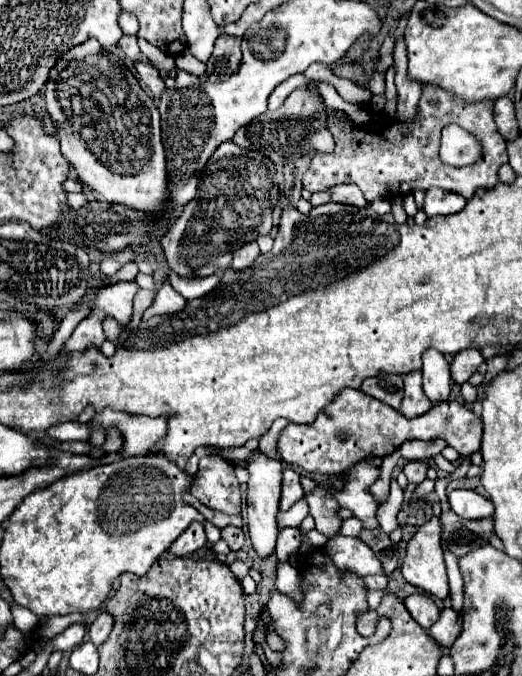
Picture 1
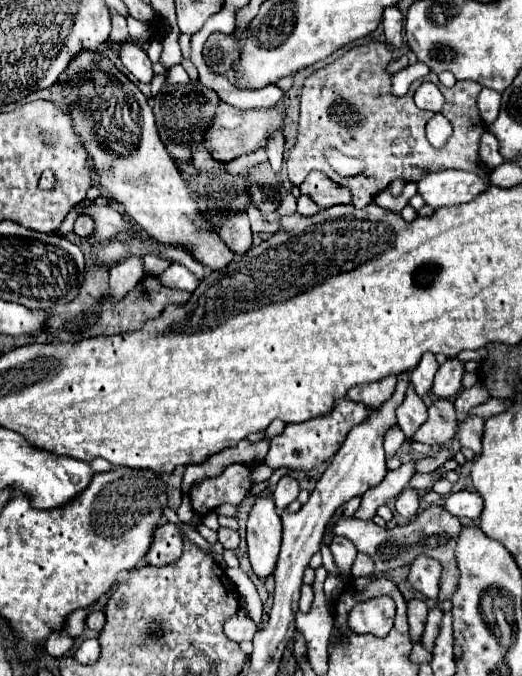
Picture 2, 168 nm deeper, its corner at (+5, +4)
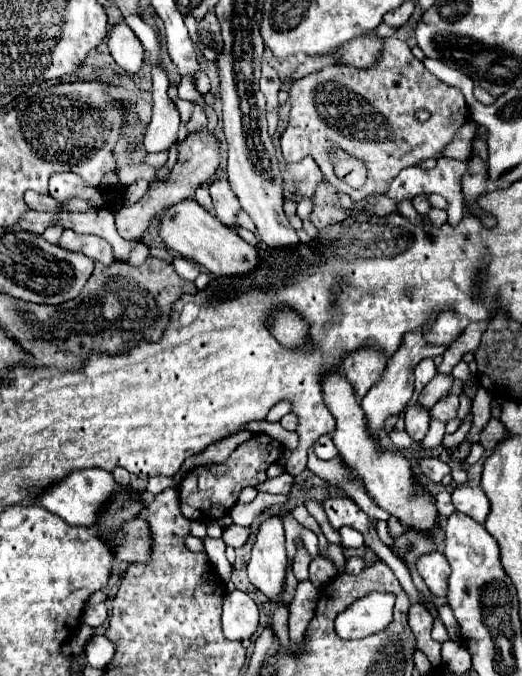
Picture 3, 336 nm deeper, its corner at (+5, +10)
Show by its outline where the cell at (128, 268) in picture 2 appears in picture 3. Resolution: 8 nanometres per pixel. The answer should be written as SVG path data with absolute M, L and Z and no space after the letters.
M142 241L138 243L138 247L134 247L132 251L130 251L130 257L128 257L128 263L130 265L134 265L134 267L138 267L138 265L142 265L144 263L144 259L148 257L148 245L144 245Z

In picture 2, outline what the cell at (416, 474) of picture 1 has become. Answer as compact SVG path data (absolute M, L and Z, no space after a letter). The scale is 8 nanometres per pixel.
M436 449L428 457L418 459L416 461L416 469L418 469L418 473L432 473L440 465L444 465L448 459L452 459L452 451L450 449Z

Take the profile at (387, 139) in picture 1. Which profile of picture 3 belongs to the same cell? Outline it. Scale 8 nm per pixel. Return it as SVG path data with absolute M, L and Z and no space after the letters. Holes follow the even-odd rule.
M396 37L384 39L374 67L324 67L294 81L290 97L290 123L280 139L284 161L298 163L302 157L312 157L322 169L324 179L338 191L348 193L354 201L362 201L368 193L384 193L402 169L422 159L442 157L444 147L470 119L462 91L434 77L422 61L412 55L410 47ZM420 109L430 111L430 119L424 123L416 119L416 111ZM328 143L336 143L366 161L368 179L362 189L352 189L336 177L326 155Z

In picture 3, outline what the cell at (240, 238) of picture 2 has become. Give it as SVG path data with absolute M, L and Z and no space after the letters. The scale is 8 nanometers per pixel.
M218 179L212 183L210 187L210 197L212 197L212 203L214 203L214 211L216 211L216 217L228 225L230 229L238 229L238 211L242 209L238 205L238 197L234 197L234 191L230 189L230 183L228 179Z

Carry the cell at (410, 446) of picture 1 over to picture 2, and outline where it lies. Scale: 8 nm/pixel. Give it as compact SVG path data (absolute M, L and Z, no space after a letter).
M446 399L434 401L428 407L428 415L430 415L428 421L416 431L412 441L420 441L430 447L446 445L456 435L456 425L458 425L458 417L452 401Z

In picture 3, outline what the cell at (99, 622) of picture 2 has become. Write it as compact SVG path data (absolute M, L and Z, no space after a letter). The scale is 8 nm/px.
M104 603L100 605L88 605L84 607L84 613L82 613L82 621L90 627L100 627L108 617L108 607Z

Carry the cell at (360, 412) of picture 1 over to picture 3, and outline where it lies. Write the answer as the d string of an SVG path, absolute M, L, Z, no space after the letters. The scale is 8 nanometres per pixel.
M490 419L488 421L488 425L480 431L480 445L486 449L486 451L490 451L490 449L494 449L496 447L496 443L498 441L502 441L506 437L506 427L502 425L502 421L500 419Z

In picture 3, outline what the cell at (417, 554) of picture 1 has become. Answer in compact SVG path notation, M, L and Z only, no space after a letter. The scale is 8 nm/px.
M434 551L434 553L426 553L426 555L418 557L416 569L418 569L420 577L424 579L424 583L428 585L432 595L446 597L448 577L450 577L450 563L448 563L444 553Z

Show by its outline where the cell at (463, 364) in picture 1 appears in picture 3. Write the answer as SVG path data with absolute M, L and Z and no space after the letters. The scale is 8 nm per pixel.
M438 373L438 375L422 389L418 403L420 403L424 409L430 409L436 401L440 401L440 399L446 397L446 395L450 395L452 385L454 385L454 377L452 377L452 375Z

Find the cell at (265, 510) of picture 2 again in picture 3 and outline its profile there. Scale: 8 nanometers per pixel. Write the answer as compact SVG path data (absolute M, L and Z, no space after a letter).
M270 515L256 533L252 557L248 561L248 579L272 601L278 599L286 581L288 557L284 549L284 527L280 517Z

